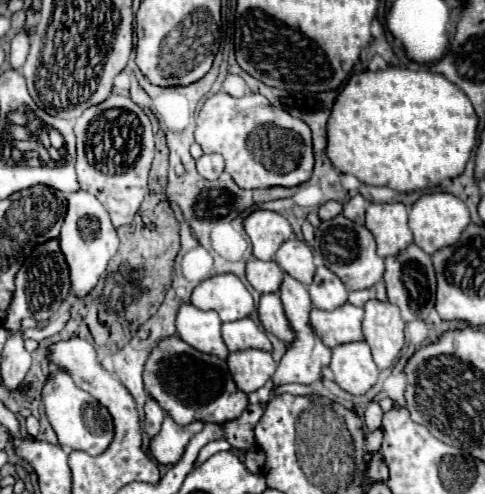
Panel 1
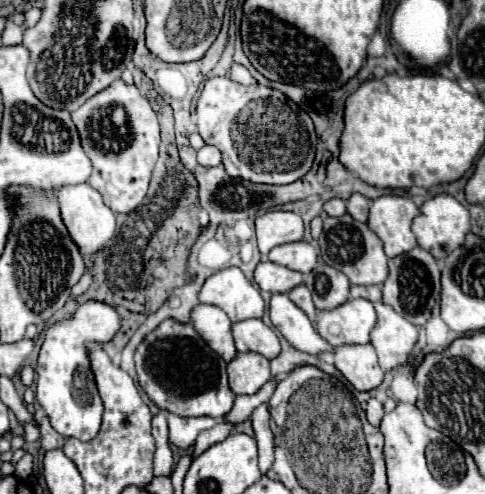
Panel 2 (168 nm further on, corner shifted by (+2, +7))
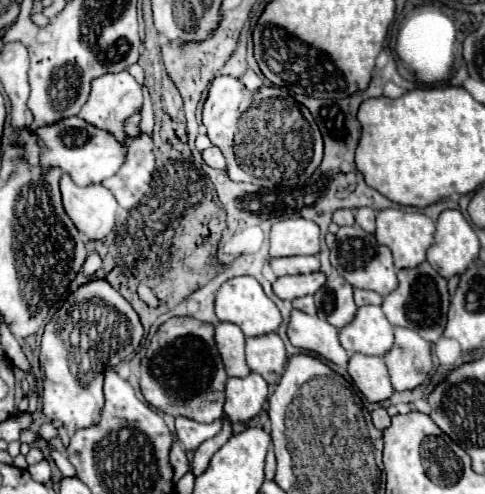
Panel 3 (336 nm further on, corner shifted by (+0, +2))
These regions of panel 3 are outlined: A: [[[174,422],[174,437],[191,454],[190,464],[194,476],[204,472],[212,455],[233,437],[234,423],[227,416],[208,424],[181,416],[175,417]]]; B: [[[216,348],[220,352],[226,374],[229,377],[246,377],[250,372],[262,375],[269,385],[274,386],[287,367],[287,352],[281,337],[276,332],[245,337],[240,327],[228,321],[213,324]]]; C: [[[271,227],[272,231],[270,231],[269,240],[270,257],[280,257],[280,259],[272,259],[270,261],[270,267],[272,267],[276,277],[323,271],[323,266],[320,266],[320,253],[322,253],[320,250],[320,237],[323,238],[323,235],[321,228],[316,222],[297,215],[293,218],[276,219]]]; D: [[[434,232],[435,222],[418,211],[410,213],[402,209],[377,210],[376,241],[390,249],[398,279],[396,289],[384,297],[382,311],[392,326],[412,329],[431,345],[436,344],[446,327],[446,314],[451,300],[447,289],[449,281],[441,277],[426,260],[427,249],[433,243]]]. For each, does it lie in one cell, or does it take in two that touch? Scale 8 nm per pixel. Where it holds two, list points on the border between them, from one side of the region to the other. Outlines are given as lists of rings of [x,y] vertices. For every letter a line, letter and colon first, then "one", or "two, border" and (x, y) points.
A: two, border (221, 420), (221, 427), (216, 434), (207, 438), (191, 454)
B: two, border (245, 337), (244, 358), (250, 371)
C: two, border (319, 254), (299, 255), (280, 257)
D: two, border (425, 260), (415, 266), (399, 268), (396, 271)

